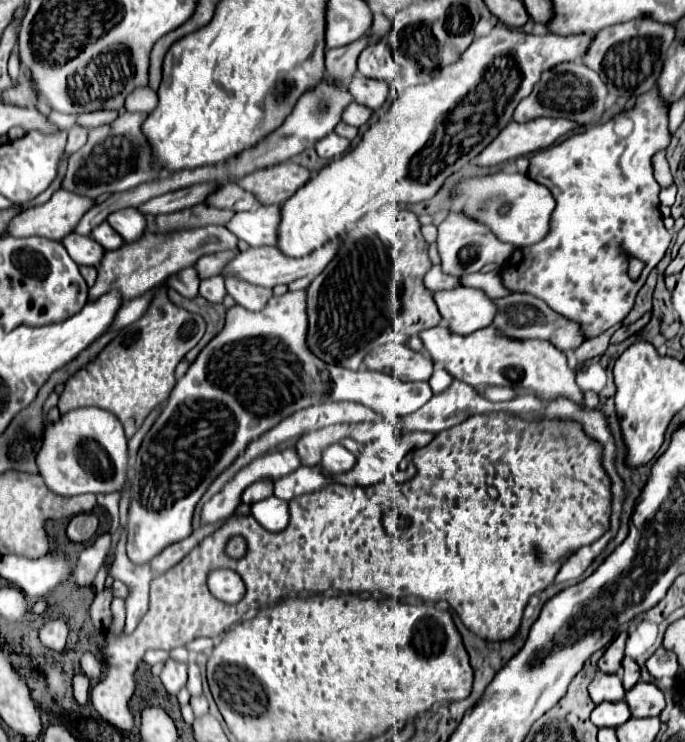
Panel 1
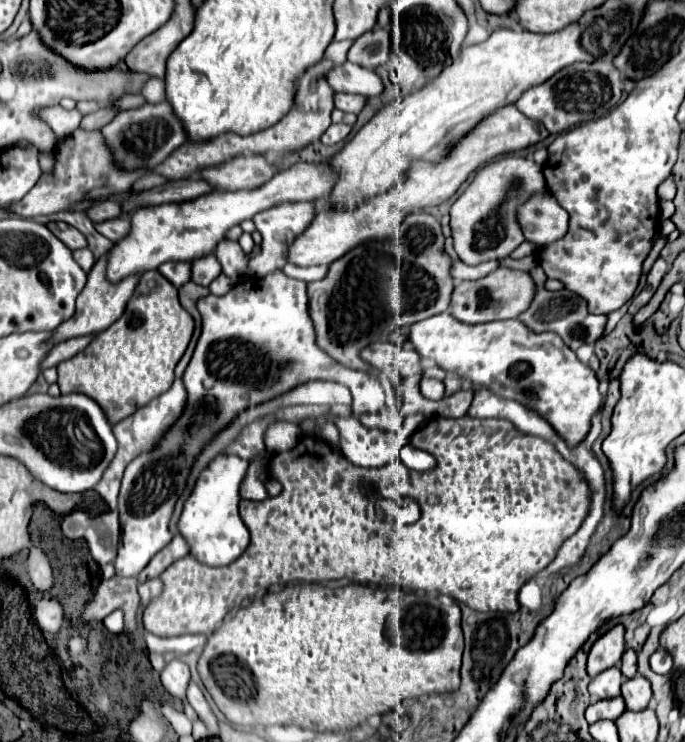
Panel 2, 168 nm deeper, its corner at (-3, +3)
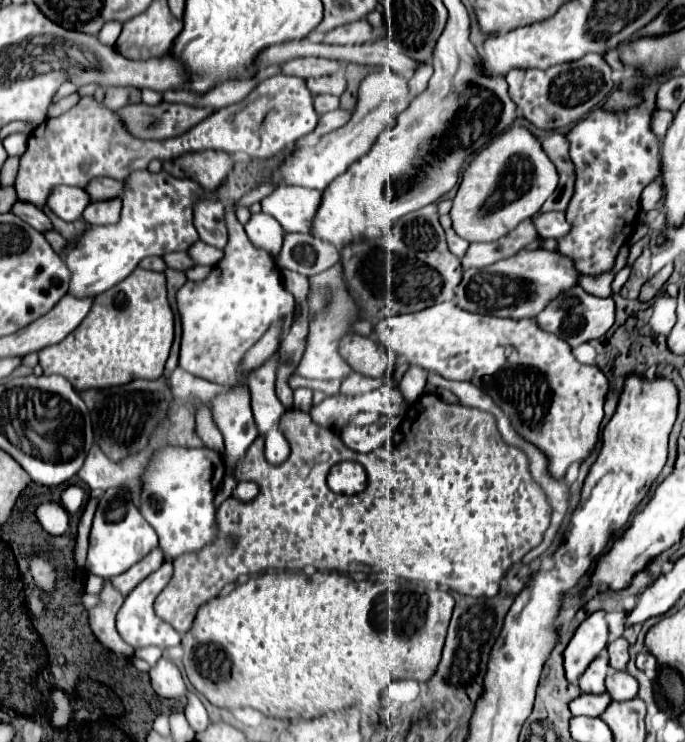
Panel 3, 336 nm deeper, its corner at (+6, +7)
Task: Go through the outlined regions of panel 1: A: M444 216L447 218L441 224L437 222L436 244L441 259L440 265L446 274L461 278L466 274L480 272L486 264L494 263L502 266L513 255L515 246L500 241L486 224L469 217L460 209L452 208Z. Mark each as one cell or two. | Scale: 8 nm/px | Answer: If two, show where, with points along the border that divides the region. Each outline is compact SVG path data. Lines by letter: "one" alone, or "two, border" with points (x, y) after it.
A: one

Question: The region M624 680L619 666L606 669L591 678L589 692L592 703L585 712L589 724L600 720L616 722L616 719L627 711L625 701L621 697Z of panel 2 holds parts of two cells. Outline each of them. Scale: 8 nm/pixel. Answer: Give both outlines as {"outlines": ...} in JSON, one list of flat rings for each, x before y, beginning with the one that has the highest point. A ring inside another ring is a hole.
{"outlines":[[[619,666,606,669,591,678,589,692,592,702,610,700,621,696,621,688,625,677,622,675]],[[621,696,610,700,592,702,586,708,585,716,589,724,597,723,600,720,610,720,616,722,622,713,627,711,625,701]]]}

